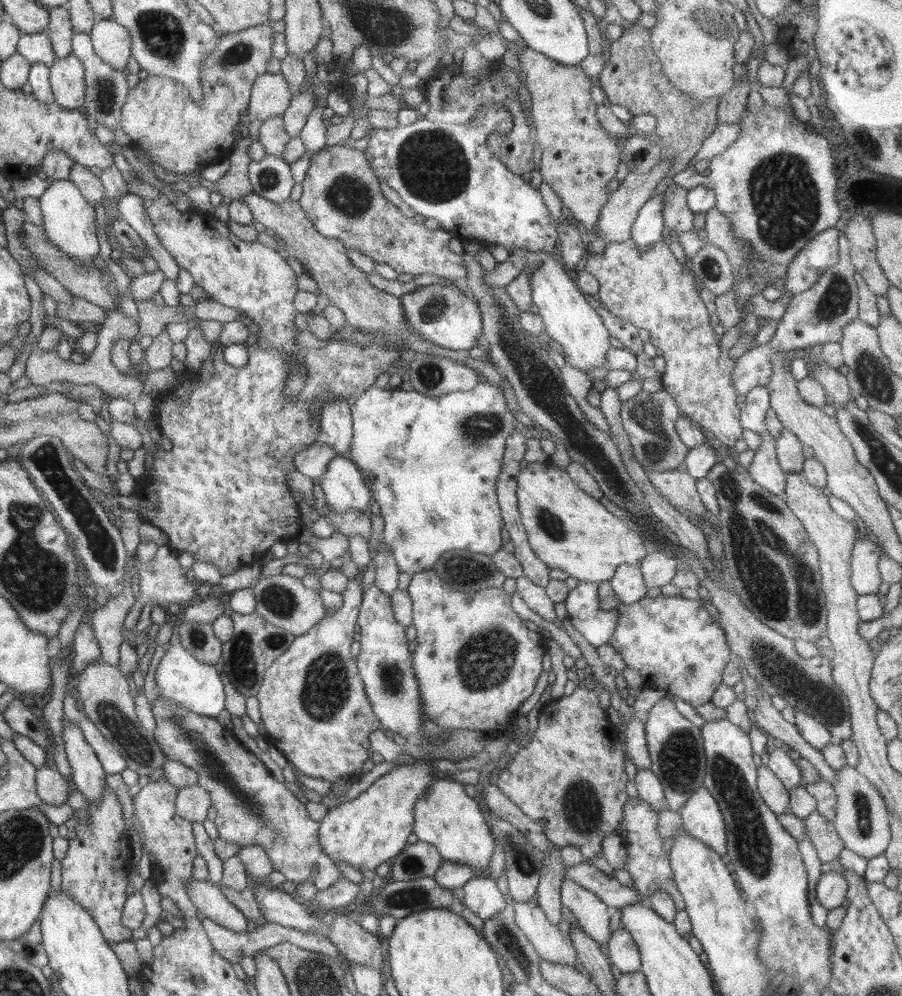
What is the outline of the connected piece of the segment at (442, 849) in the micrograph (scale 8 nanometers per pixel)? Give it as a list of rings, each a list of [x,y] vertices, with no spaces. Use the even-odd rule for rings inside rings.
[[[448,779],[434,781],[427,793],[416,801],[414,820],[414,834],[420,841],[434,845],[444,861],[467,864],[472,868],[489,866],[495,840],[478,803],[464,791],[464,784]]]

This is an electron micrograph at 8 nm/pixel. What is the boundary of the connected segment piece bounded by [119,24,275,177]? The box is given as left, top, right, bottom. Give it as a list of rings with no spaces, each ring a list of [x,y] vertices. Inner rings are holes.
[[[262,24],[218,36],[218,46],[208,58],[203,60],[201,66],[202,103],[196,102],[184,86],[168,77],[148,76],[140,80],[138,85],[129,91],[126,104],[121,109],[119,126],[127,134],[130,144],[140,150],[148,151],[153,156],[152,162],[156,162],[170,174],[176,173],[180,177],[228,158],[236,143],[235,126],[238,124],[242,110],[249,106],[254,81],[260,75],[267,73],[268,61],[273,57],[274,34],[268,24]]]

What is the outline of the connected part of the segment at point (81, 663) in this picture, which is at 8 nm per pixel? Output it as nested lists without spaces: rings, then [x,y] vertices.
[[[80,623],[76,629],[73,640],[74,654],[71,656],[70,663],[74,675],[81,672],[89,664],[101,659],[101,650],[93,633],[92,625]]]

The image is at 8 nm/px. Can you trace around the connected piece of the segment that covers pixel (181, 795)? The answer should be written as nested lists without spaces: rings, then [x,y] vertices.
[[[198,783],[180,788],[177,792],[176,812],[191,822],[203,823],[211,805],[208,791],[204,790]]]

